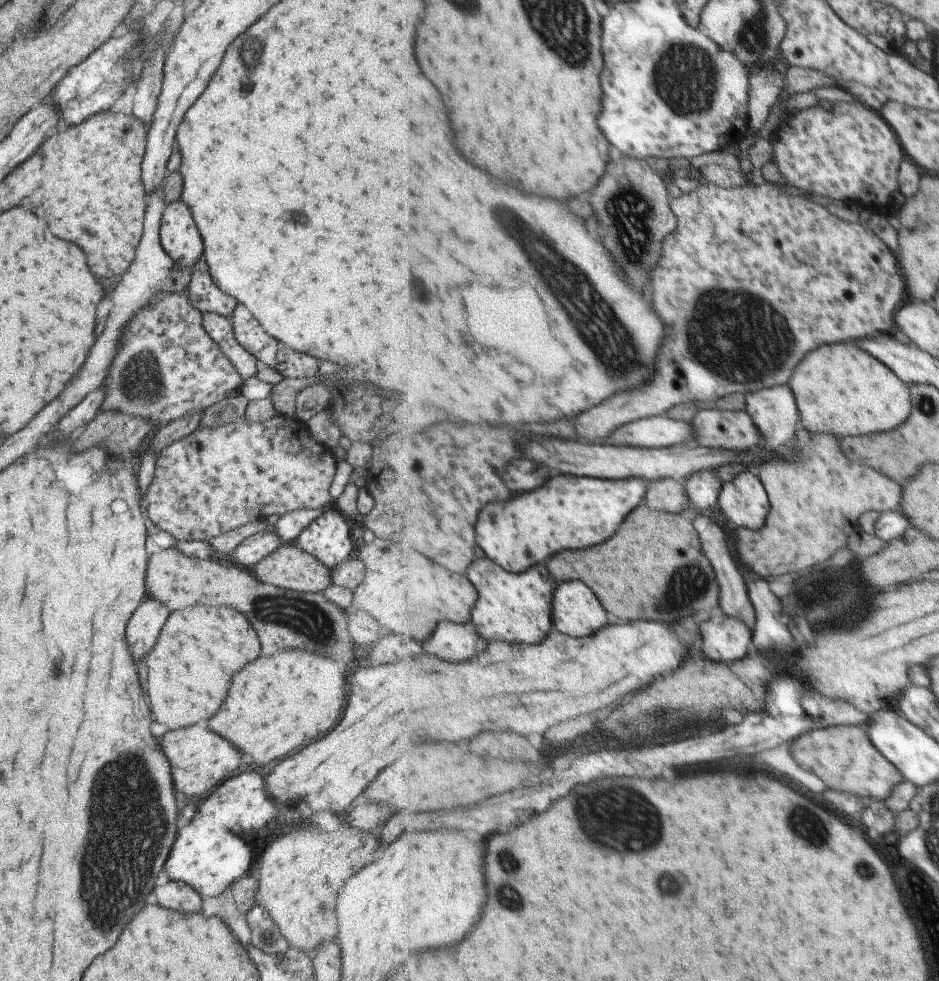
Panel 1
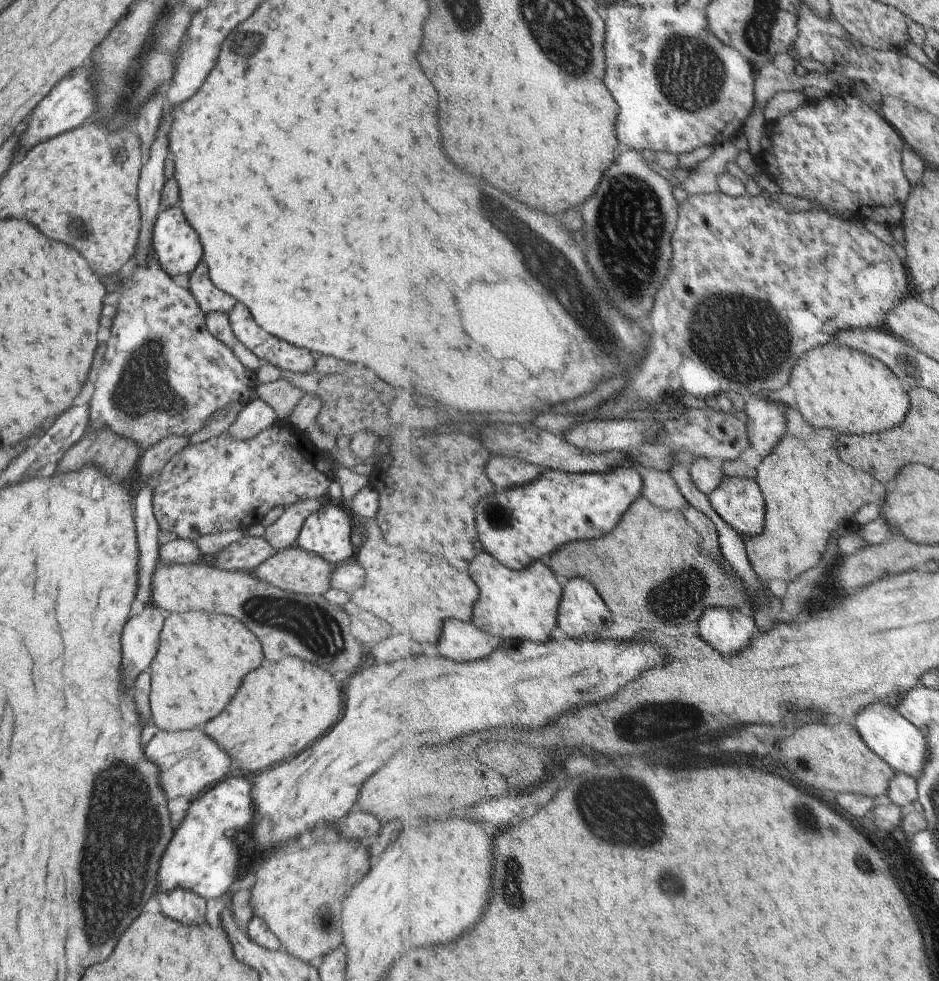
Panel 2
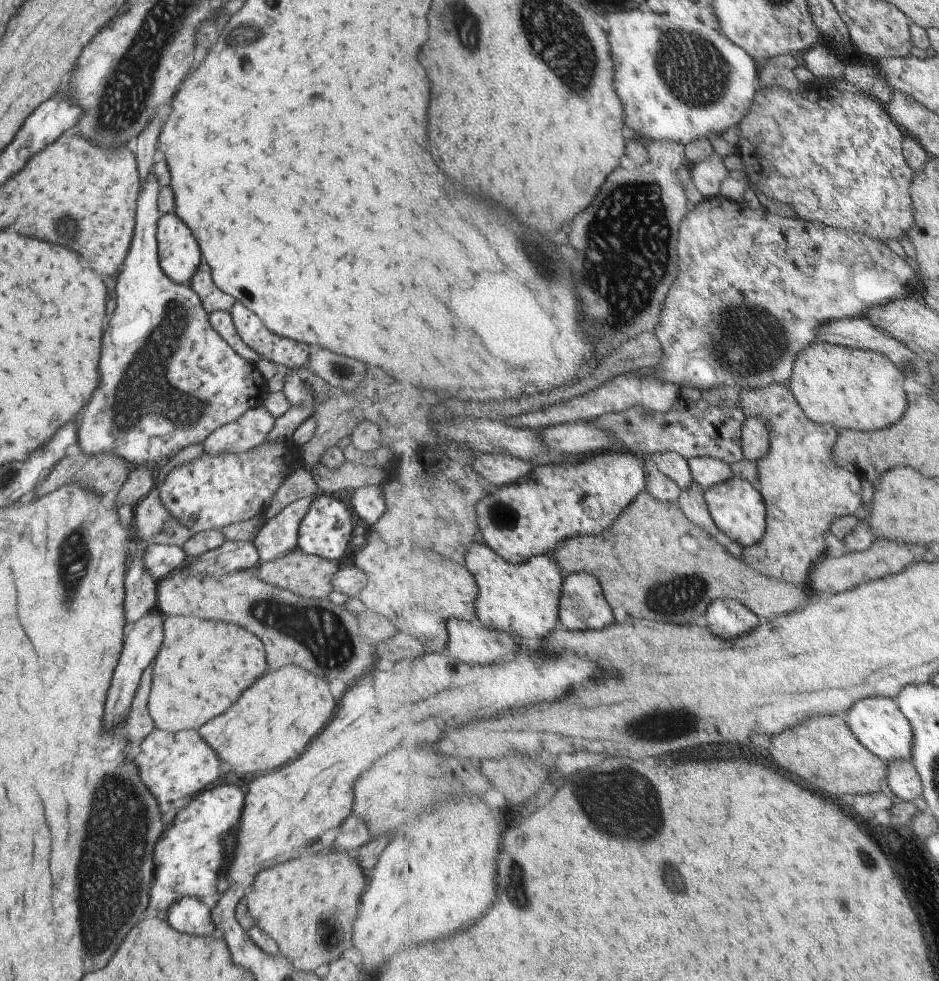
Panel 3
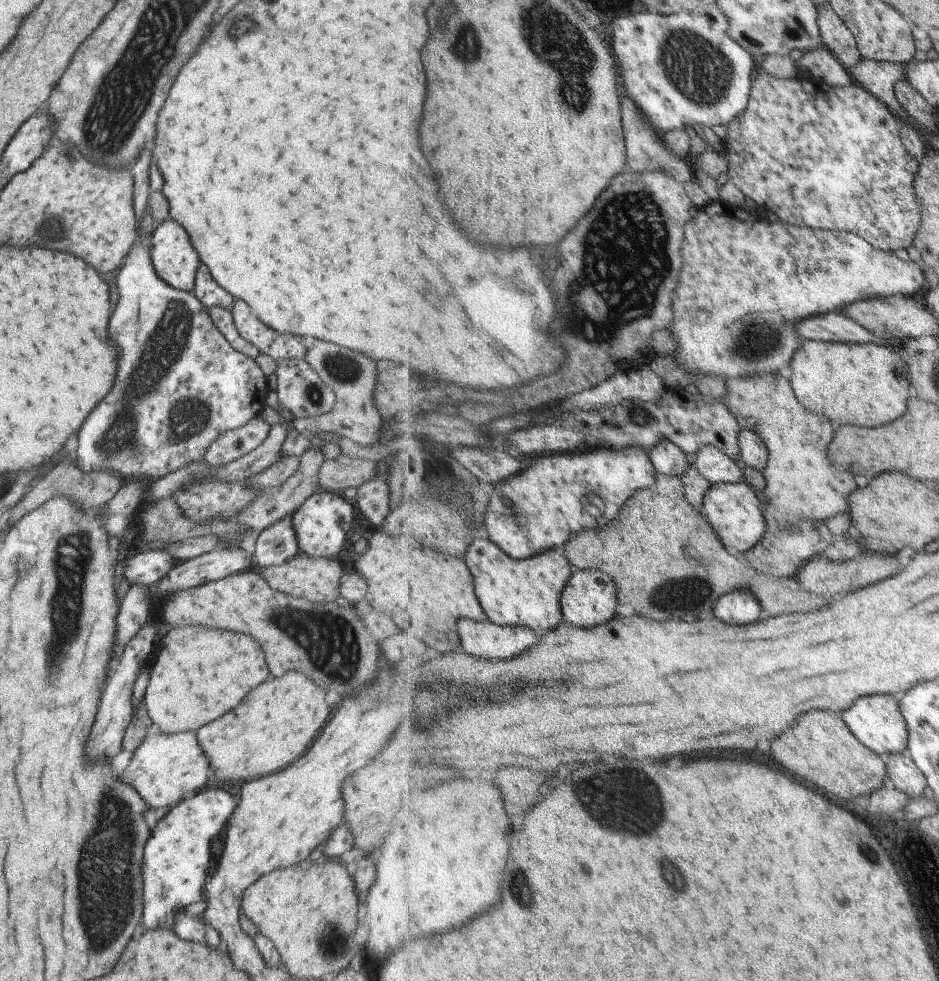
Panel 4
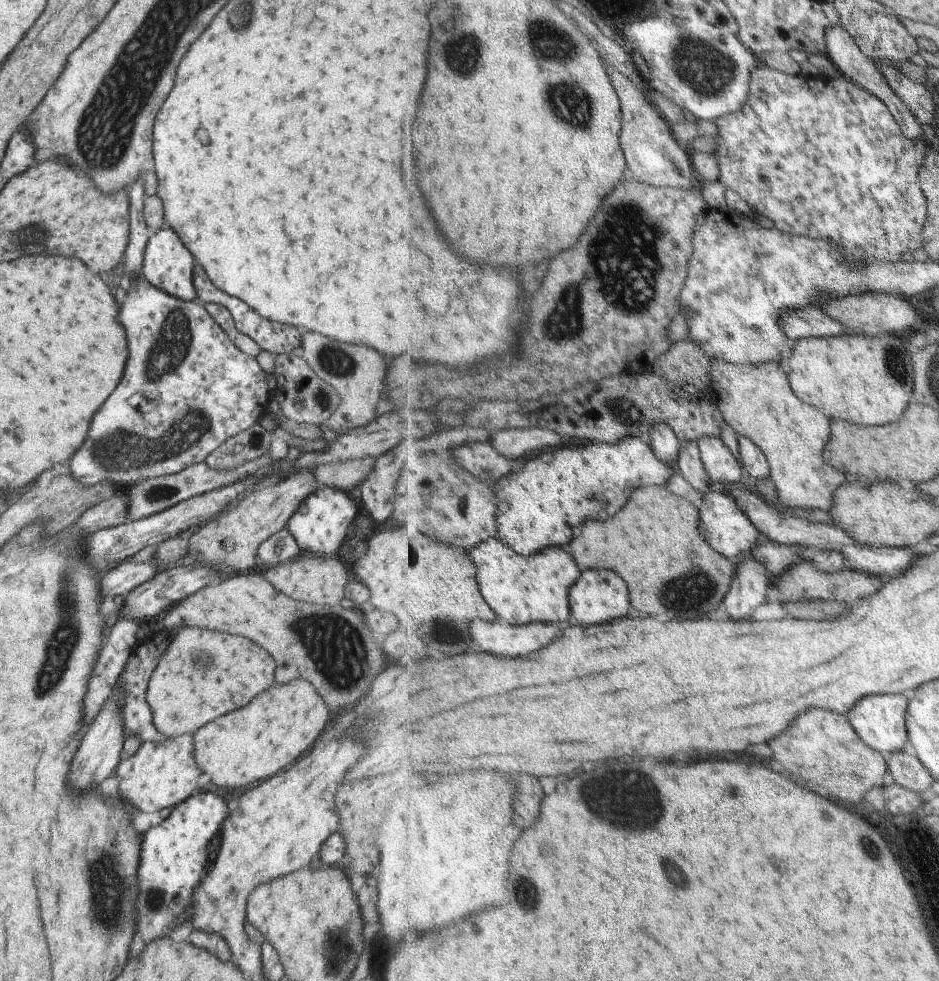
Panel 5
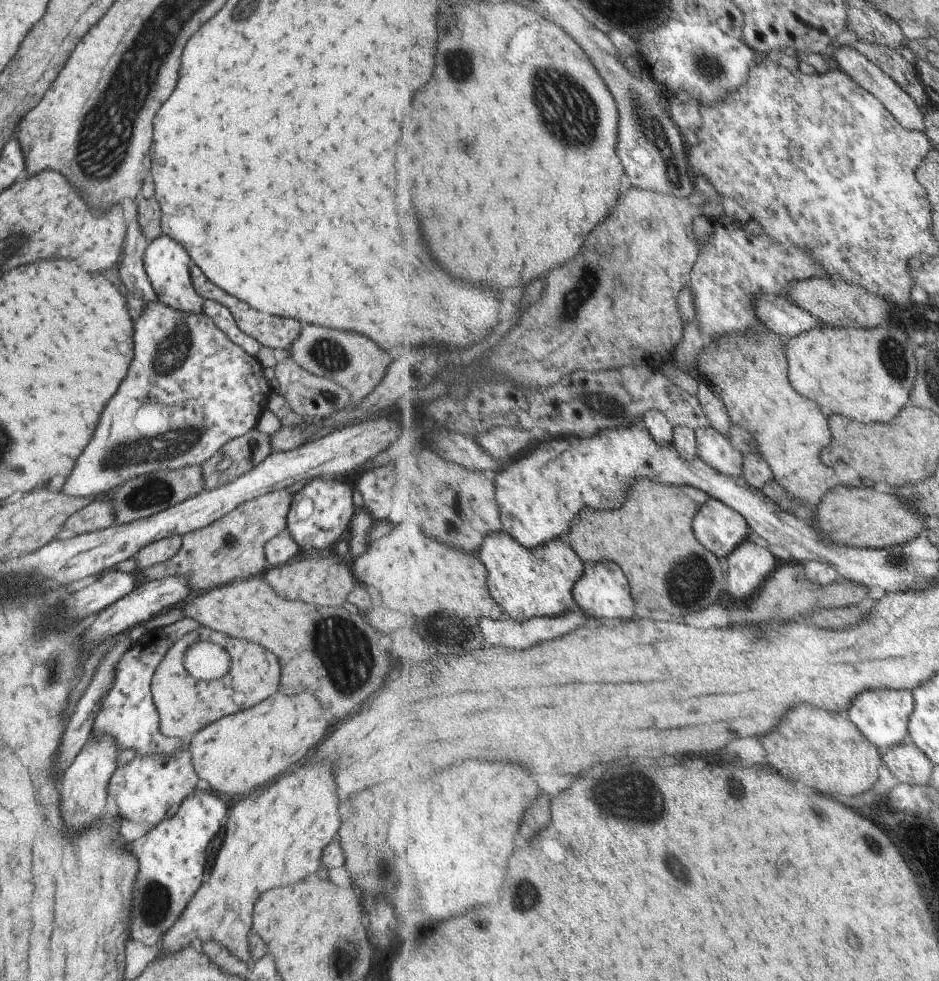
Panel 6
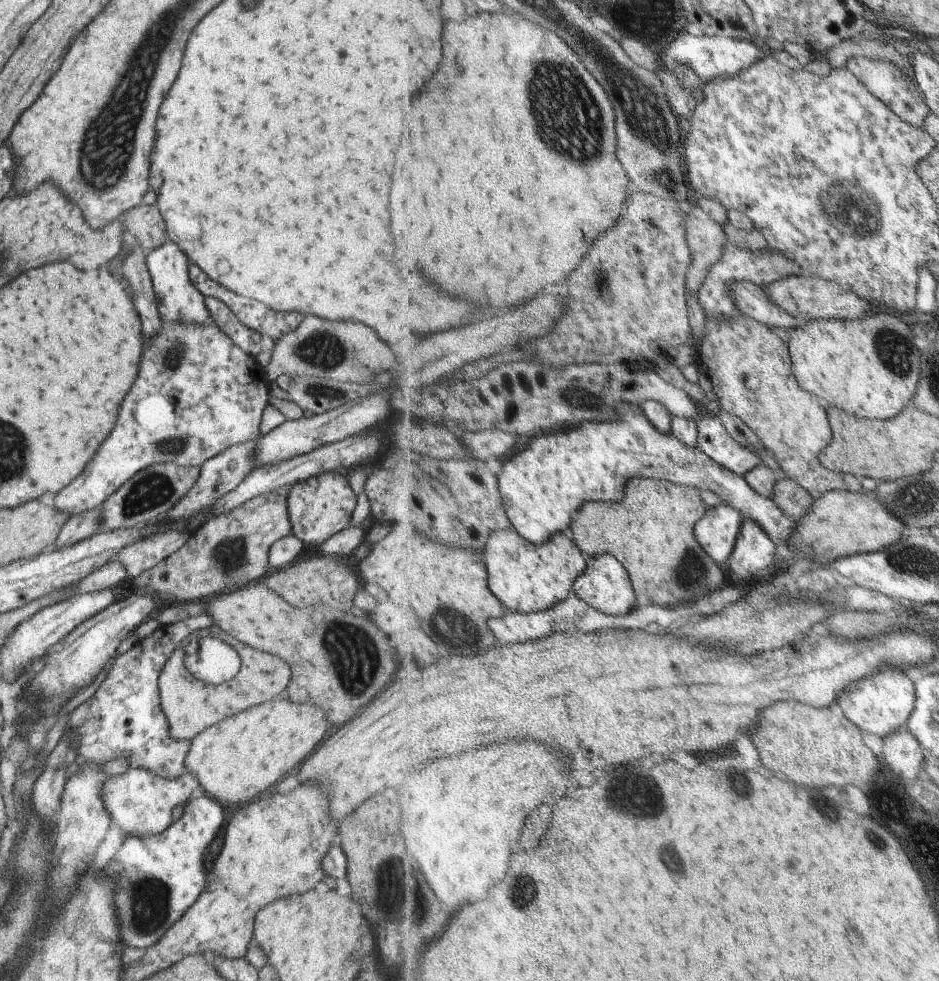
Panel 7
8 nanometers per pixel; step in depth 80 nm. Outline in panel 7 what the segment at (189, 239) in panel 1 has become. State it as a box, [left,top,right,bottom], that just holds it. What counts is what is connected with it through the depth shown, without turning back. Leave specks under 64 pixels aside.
[144,241,211,325]

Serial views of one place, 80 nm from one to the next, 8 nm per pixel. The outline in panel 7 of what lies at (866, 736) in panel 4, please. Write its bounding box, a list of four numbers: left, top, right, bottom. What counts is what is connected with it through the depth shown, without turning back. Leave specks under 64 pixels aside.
[839,668,918,738]

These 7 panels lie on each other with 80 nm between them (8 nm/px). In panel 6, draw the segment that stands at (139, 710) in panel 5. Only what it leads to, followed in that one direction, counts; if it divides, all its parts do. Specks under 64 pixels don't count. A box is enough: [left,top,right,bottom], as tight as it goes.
[91,618,199,757]

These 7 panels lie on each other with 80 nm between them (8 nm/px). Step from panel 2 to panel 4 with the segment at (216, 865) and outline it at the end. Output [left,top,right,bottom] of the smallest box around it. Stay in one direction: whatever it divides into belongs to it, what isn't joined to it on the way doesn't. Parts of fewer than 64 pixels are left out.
[141,785,235,928]

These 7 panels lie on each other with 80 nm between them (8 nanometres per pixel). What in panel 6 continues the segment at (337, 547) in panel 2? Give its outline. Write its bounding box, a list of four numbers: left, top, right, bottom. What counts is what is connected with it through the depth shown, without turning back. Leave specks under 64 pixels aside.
[286,477,355,553]

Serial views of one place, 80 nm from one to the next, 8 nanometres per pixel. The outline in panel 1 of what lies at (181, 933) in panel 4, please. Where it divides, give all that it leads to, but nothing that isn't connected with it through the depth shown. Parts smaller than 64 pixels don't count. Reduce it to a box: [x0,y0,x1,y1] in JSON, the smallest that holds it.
[153,881,201,914]

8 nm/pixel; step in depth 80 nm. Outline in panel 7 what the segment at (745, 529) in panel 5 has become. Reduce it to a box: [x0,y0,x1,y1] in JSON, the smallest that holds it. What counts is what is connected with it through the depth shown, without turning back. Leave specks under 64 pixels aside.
[694,505,745,565]

